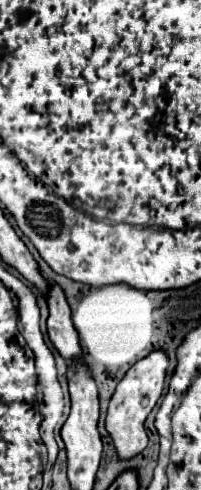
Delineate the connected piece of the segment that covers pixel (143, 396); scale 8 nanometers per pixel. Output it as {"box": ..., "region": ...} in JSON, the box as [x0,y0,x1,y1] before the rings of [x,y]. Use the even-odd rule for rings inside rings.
{"box":[105,350,169,460],"region":[[[155,350],[147,358],[133,364],[129,368],[129,372],[125,374],[125,378],[117,384],[115,394],[111,396],[111,402],[109,402],[105,428],[107,428],[109,436],[113,438],[113,446],[117,450],[119,460],[129,460],[129,458],[133,458],[145,450],[149,438],[147,438],[143,422],[163,394],[163,382],[165,382],[167,366],[169,366],[169,358],[165,356],[165,352]]]}

